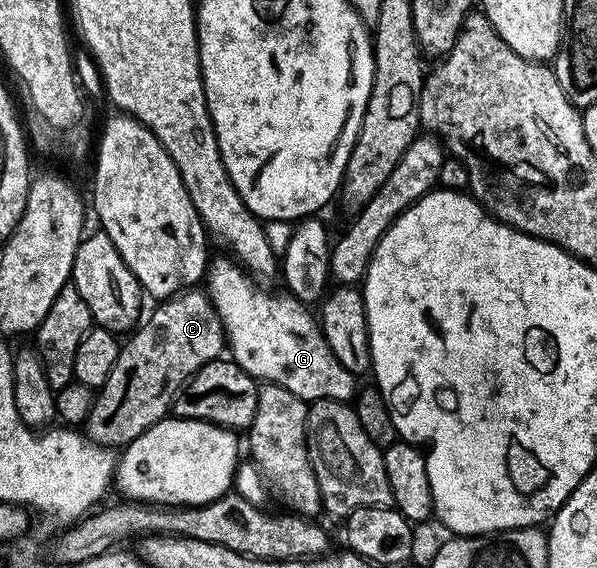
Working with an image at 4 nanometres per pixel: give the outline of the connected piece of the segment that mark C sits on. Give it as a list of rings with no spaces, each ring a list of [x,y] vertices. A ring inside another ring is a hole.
[[[191,288],[183,291],[179,295],[175,295],[171,299],[161,301],[159,306],[148,318],[146,319],[127,337],[127,342],[124,342],[120,347],[116,358],[116,363],[112,366],[112,372],[109,373],[108,380],[105,381],[102,387],[99,387],[98,393],[95,395],[92,411],[90,411],[88,420],[83,423],[83,431],[90,442],[94,442],[97,446],[105,446],[107,448],[125,448],[130,442],[138,438],[152,426],[158,423],[162,418],[167,417],[173,405],[173,398],[178,394],[178,391],[185,385],[186,380],[191,378],[196,371],[199,370],[204,364],[210,363],[213,359],[221,357],[225,351],[225,330],[222,321],[219,319],[213,304],[210,302],[209,295],[196,288]]]

